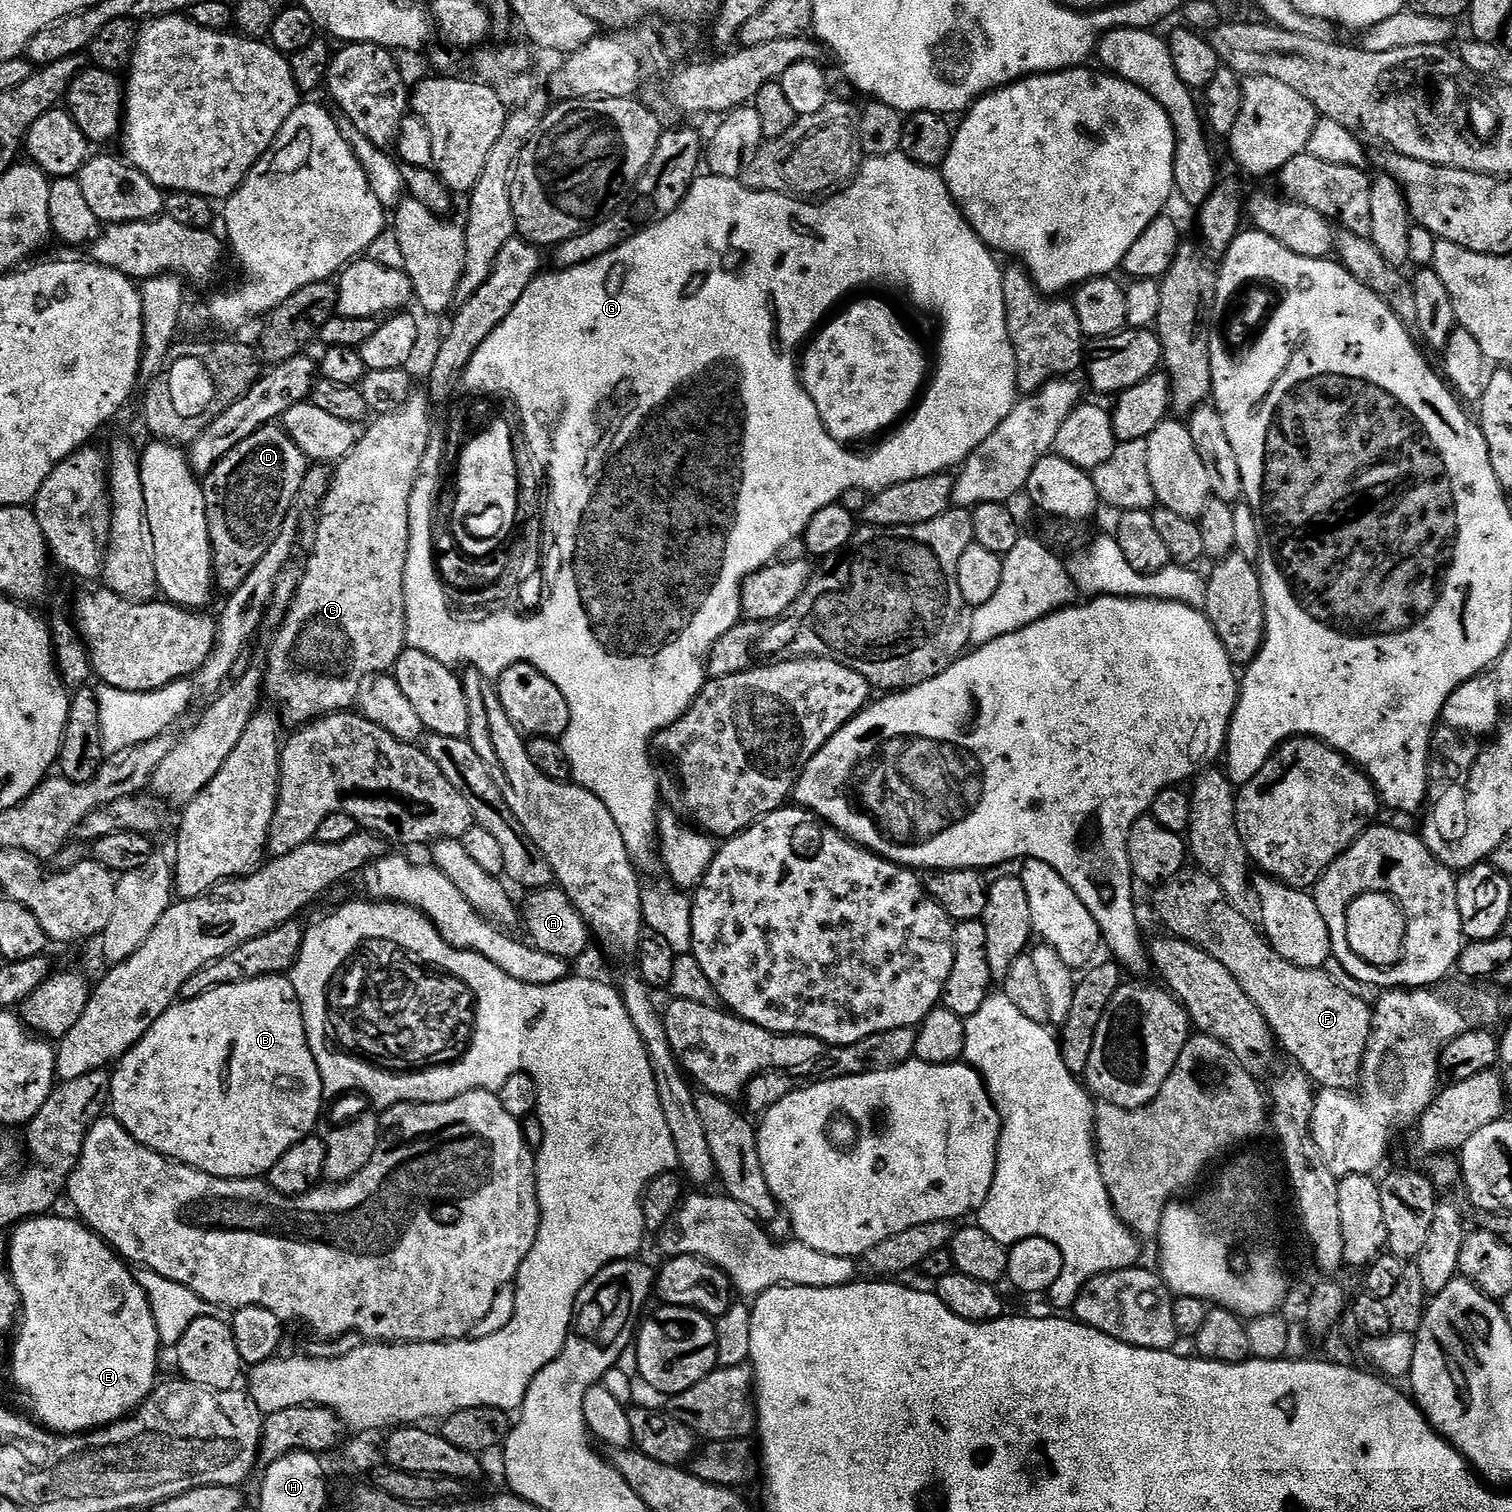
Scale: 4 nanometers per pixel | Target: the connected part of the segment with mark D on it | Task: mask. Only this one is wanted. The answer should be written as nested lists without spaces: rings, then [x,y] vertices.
[[[273,422],[250,434],[246,442],[234,446],[234,450],[203,477],[212,543],[212,575],[221,593],[238,590],[238,586],[246,582],[246,574],[262,562],[262,554],[270,550],[270,542],[278,538],[282,522],[292,508],[309,467],[308,457],[294,446],[283,427]]]

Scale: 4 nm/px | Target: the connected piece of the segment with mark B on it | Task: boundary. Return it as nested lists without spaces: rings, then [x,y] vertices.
[[[265,978],[247,980],[237,984],[218,986],[197,1000],[177,1002],[150,1026],[150,1030],[135,1044],[115,1065],[112,1077],[112,1095],[110,1112],[120,1125],[142,1146],[162,1154],[167,1160],[177,1160],[191,1168],[197,1168],[218,1178],[227,1180],[255,1180],[267,1177],[268,1172],[294,1146],[294,1142],[302,1142],[302,1138],[313,1135],[314,1129],[321,1123],[320,1107],[326,1103],[322,1078],[318,1070],[318,1062],[314,1062],[314,1054],[306,1038],[306,1026],[302,1022],[302,1010],[298,1002],[298,994],[294,994],[294,986],[288,978]]]

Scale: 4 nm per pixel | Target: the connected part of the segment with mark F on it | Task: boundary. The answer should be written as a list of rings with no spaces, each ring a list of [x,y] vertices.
[[[1195,866],[1185,867],[1183,872],[1179,872],[1172,880],[1168,880],[1155,889],[1156,892],[1156,912],[1160,915],[1160,920],[1169,928],[1173,937],[1190,942],[1194,946],[1198,946],[1202,950],[1206,950],[1206,954],[1210,954],[1210,958],[1218,958],[1218,962],[1222,962],[1222,966],[1226,966],[1226,970],[1230,970],[1230,974],[1234,978],[1234,982],[1238,982],[1238,986],[1242,986],[1242,990],[1246,994],[1246,998],[1250,998],[1250,1002],[1254,1002],[1254,1006],[1258,1006],[1258,1010],[1262,1014],[1262,1018],[1266,1018],[1266,1022],[1272,1027],[1272,1035],[1275,1043],[1280,1044],[1286,1051],[1292,1055],[1291,1063],[1297,1068],[1301,1068],[1312,1081],[1313,1085],[1319,1086],[1321,1089],[1326,1088],[1342,1088],[1345,1090],[1355,1089],[1358,1081],[1362,1076],[1362,1065],[1364,1063],[1364,1047],[1368,1045],[1368,1039],[1372,1033],[1372,1014],[1373,1009],[1360,996],[1355,996],[1351,991],[1351,987],[1340,983],[1339,979],[1334,978],[1324,968],[1303,968],[1302,966],[1294,966],[1290,962],[1286,962],[1286,958],[1282,958],[1264,939],[1261,929],[1255,923],[1251,924],[1245,913],[1237,910],[1232,905],[1232,901],[1226,898],[1226,894],[1222,890],[1222,886],[1218,886],[1218,882],[1214,882],[1214,878],[1210,878],[1210,874],[1201,872]]]

